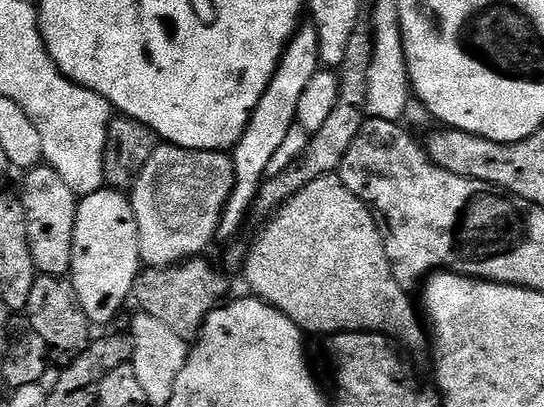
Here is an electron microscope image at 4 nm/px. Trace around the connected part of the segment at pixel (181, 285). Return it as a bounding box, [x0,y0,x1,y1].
[134,255,229,343]

